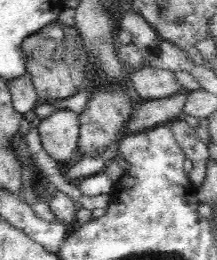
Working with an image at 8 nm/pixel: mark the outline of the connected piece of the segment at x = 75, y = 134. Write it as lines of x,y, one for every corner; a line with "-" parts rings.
59,109
36,121
43,149
55,161
69,163
77,153
80,123
78,114

